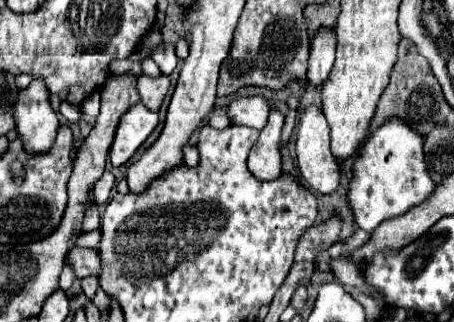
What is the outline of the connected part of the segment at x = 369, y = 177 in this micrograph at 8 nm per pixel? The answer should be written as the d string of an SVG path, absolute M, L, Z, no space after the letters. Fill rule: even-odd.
M389 117L381 127L371 131L369 139L359 149L353 161L353 179L349 181L347 199L355 223L367 233L373 233L385 219L405 215L435 191L437 185L425 165L423 141L423 135L413 127L407 127L405 119Z

